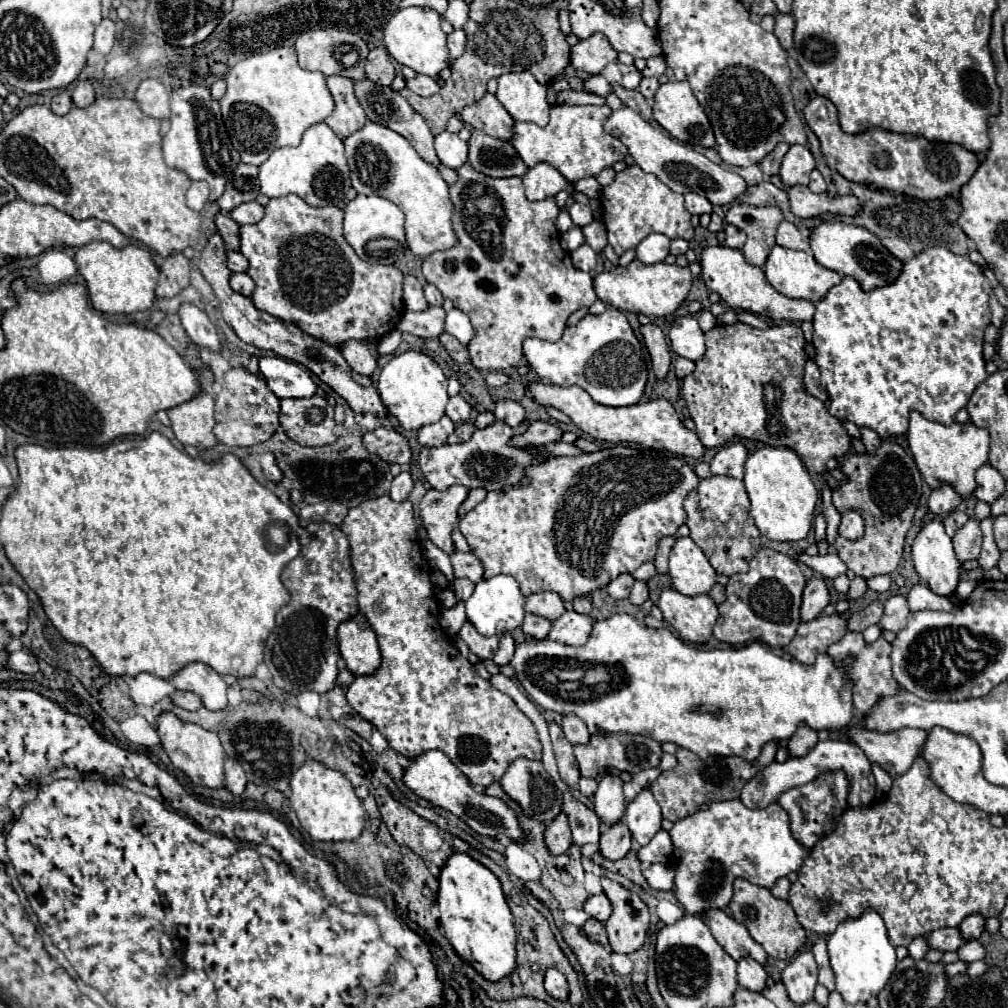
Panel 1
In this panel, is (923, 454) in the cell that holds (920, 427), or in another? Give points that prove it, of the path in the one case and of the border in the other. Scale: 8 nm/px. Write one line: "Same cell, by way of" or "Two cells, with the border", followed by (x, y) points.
Same cell, by way of (917, 440)

